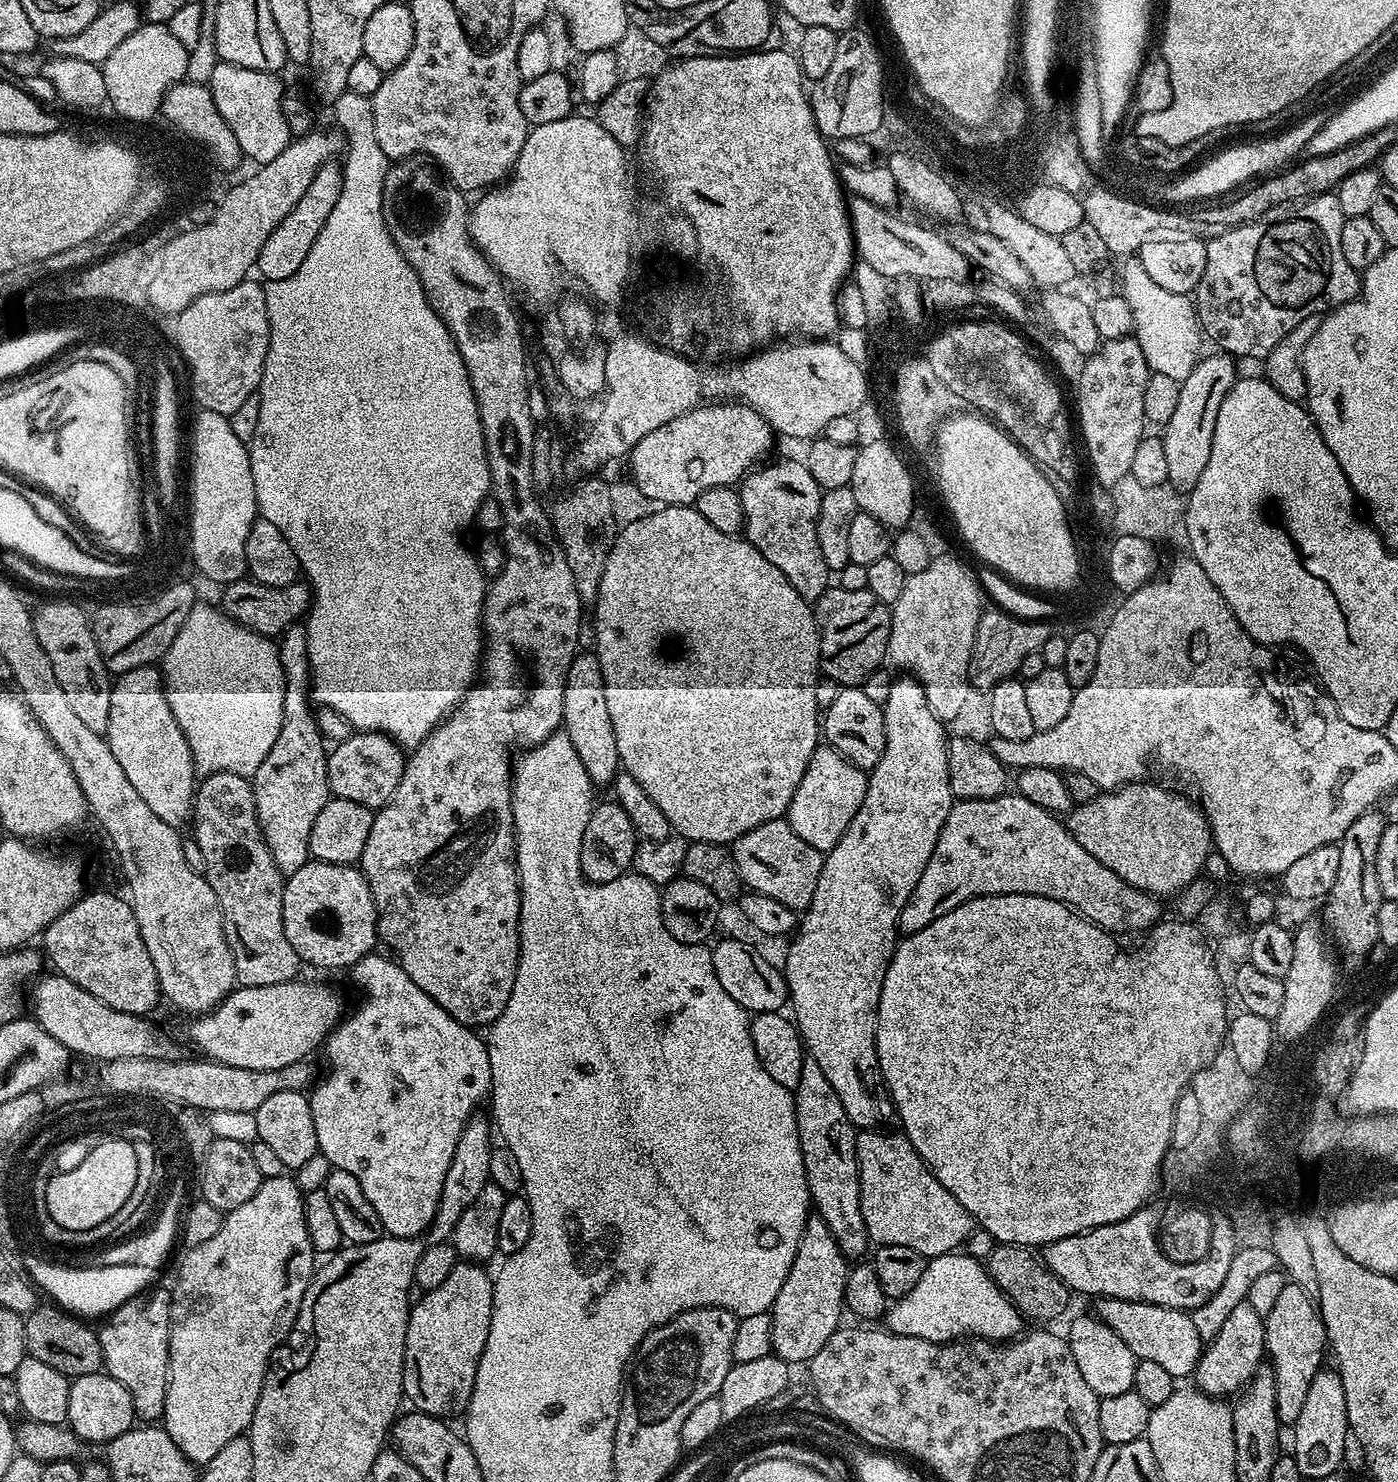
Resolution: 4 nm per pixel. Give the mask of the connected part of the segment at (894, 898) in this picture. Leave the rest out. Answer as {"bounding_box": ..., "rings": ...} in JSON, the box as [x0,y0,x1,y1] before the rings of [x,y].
{"bounding_box":[782,674,954,1130],"rings":[[[904,674],[901,677],[901,680],[900,677],[893,679],[890,686],[890,698],[886,698],[886,702],[882,706],[886,722],[886,750],[882,750],[882,758],[878,762],[878,766],[870,769],[866,798],[862,802],[858,814],[854,814],[846,834],[842,834],[842,838],[838,842],[838,846],[834,846],[824,857],[822,874],[818,874],[818,890],[814,890],[812,904],[803,913],[798,924],[798,931],[791,937],[791,940],[793,939],[792,945],[789,946],[788,953],[784,956],[784,964],[782,963],[784,980],[788,984],[790,1009],[792,1008],[790,1016],[804,1042],[807,1055],[812,1056],[814,1062],[818,1062],[818,1066],[822,1066],[822,1071],[825,1072],[830,1086],[834,1086],[838,1098],[842,1098],[846,1118],[850,1118],[850,1122],[857,1130],[872,1130],[877,1127],[876,1100],[872,1097],[872,1072],[874,1076],[878,1068],[876,1062],[876,1015],[882,994],[882,982],[886,978],[888,963],[892,960],[892,953],[896,951],[898,943],[902,906],[906,906],[914,886],[918,886],[918,878],[922,878],[922,870],[926,870],[926,862],[930,862],[930,854],[934,854],[938,834],[942,830],[954,803],[954,797],[950,790],[950,778],[948,777],[948,746],[946,735],[944,736],[945,725],[936,717],[934,710],[930,710],[930,702],[926,702],[924,687],[911,675]]]}

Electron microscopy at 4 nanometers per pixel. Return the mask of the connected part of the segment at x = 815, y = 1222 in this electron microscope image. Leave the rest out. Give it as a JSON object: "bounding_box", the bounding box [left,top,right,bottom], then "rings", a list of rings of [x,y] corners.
{"bounding_box":[770,1218,849,1366],"rings":[[[809,1218],[804,1227],[804,1233],[798,1246],[798,1254],[782,1282],[782,1290],[772,1300],[770,1315],[772,1318],[772,1352],[778,1358],[782,1358],[789,1366],[807,1365],[808,1361],[830,1342],[837,1328],[841,1327],[840,1315],[845,1315],[844,1291],[846,1290],[846,1278],[848,1277],[849,1261],[838,1250],[838,1242],[830,1234],[826,1222],[818,1218]]]}

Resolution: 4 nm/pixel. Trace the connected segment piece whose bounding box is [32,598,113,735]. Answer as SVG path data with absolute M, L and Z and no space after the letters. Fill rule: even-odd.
M52 598L49 604L35 609L32 625L38 638L38 646L46 650L46 658L50 658L50 666L54 666L54 678L58 678L58 686L62 686L66 699L70 701L74 714L90 730L105 735L108 731L110 694L113 681L108 680L106 657L100 653L96 641L96 633L90 623L90 616L68 598Z

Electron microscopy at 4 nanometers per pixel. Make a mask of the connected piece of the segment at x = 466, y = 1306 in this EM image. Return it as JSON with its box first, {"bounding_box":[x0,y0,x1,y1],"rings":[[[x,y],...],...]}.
{"bounding_box":[404,1261,492,1418],"rings":[[[459,1261],[442,1286],[411,1305],[404,1347],[404,1395],[417,1412],[441,1418],[467,1413],[492,1317],[492,1281],[471,1261]]]}

